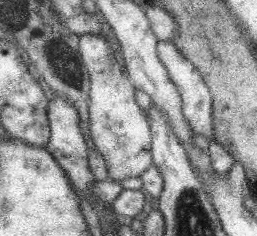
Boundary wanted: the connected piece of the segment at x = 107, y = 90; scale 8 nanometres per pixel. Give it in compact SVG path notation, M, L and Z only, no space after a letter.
M87 34L81 37L81 53L91 73L93 89L92 137L96 147L105 156L109 166L110 180L122 181L138 177L152 167L153 153L150 153L150 126L148 117L134 99L136 87L130 80L129 72L118 64L110 41L102 35Z

